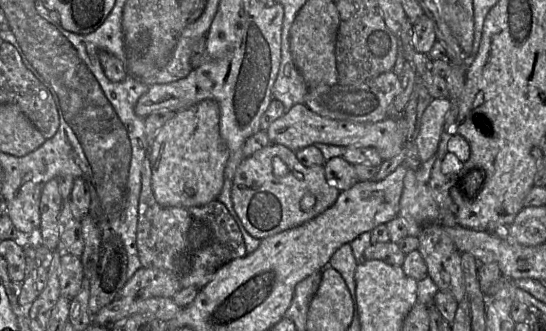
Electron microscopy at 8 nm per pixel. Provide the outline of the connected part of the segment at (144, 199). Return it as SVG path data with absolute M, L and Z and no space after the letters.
M148 156L144 159L141 171L136 246L142 267L158 268L172 273L178 279L181 288L194 286L201 289L211 281L219 268L247 255L246 245L235 218L218 199L203 206L187 208L159 205L151 188L151 165Z

